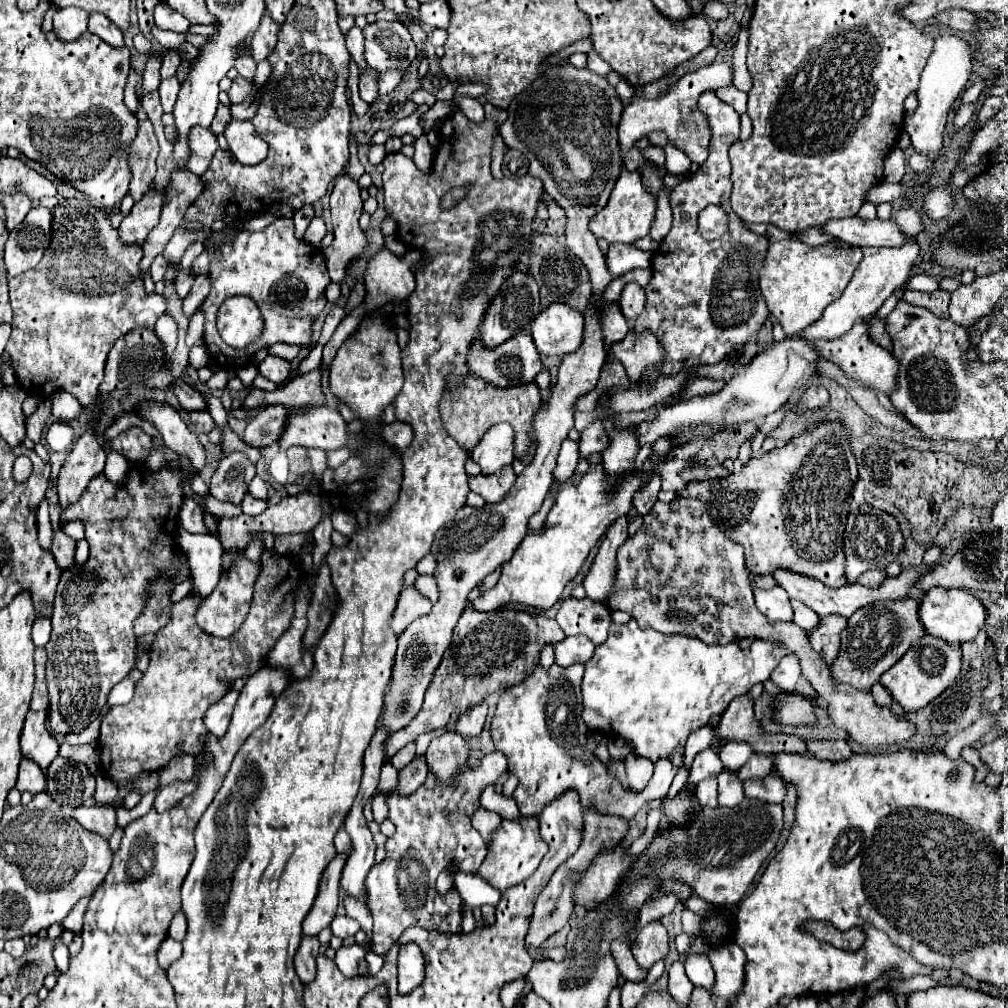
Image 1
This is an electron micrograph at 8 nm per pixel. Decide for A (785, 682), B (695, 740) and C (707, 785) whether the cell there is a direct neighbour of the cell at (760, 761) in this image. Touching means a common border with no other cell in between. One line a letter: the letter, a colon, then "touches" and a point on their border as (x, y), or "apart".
A: apart
B: apart
C: apart

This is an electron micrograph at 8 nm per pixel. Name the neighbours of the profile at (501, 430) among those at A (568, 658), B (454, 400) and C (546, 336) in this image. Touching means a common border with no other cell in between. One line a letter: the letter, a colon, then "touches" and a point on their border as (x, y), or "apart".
A: apart
B: touches (495, 424)
C: apart

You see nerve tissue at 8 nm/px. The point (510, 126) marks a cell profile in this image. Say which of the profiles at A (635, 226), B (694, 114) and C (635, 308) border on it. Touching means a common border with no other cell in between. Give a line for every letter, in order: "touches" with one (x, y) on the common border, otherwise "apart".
A: touches (603, 206)
B: touches (617, 132)
C: touches (622, 313)

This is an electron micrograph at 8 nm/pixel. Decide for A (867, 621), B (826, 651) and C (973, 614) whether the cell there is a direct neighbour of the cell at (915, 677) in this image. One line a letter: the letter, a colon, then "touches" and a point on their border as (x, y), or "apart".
A: touches (900, 658)
B: apart
C: touches (942, 638)

